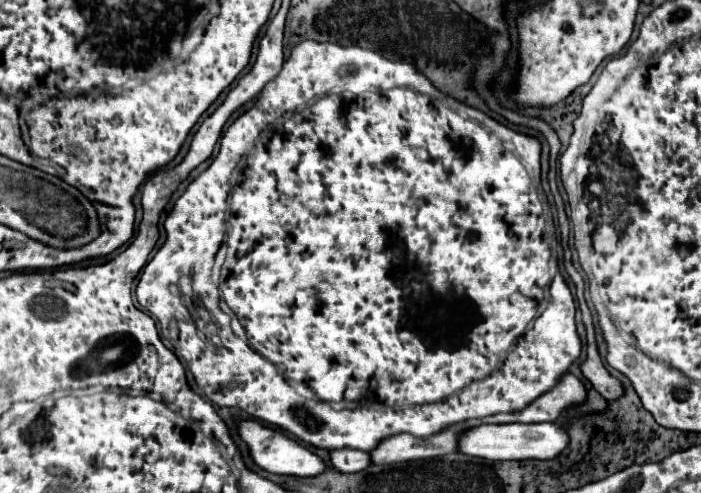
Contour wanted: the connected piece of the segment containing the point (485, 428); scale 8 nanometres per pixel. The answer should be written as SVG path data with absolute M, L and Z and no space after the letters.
M510 423L510 425L478 425L458 435L458 453L486 459L486 461L526 461L526 459L554 459L568 445L564 427L556 423Z

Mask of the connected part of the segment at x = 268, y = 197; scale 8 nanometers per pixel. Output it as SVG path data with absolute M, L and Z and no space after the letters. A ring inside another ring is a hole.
M302 41L292 49L292 55L288 61L284 61L282 71L262 89L252 109L242 113L228 127L212 165L198 179L194 179L184 195L176 201L172 215L168 215L164 223L166 241L140 275L138 301L154 318L156 325L157 321L160 323L159 333L168 333L168 327L176 323L180 331L180 355L188 363L196 385L212 403L220 407L234 407L256 419L278 425L290 431L294 437L320 449L350 447L372 451L372 447L376 447L376 443L388 435L412 433L416 437L424 437L464 419L522 411L528 403L532 403L534 397L552 389L558 383L558 377L568 371L574 359L580 357L582 343L574 323L576 305L568 285L562 279L558 258L552 254L562 252L562 246L551 211L552 206L541 184L540 143L534 137L516 133L496 123L484 112L446 97L426 76L416 71L412 63L390 61L380 53L360 49L356 45L340 47L336 43ZM224 219L226 240L220 247L222 239L218 241L218 227L224 235ZM228 231L240 231L242 235L242 267L226 267ZM192 275L218 275L221 282L220 308L230 317L235 336L240 341L246 341L246 349L230 351L232 345L215 347L211 334L217 334L219 329L212 321L207 328L210 337L203 337L199 332L192 315L181 301L184 292L189 290L187 278ZM288 381L304 381L304 385L314 393L314 399L302 397ZM330 403L342 403L344 409L334 409Z

